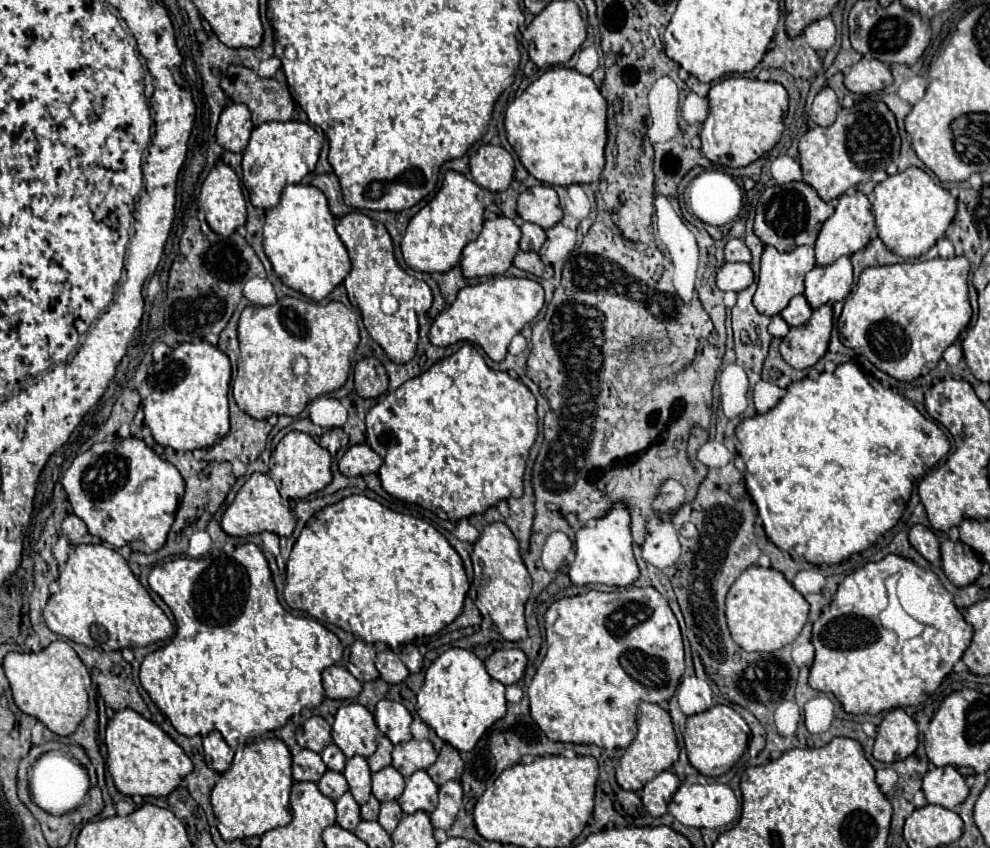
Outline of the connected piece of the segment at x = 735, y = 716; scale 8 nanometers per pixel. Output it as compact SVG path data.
M724 704L712 706L710 710L690 716L686 722L686 732L684 732L684 742L686 742L690 764L708 778L722 776L728 768L732 768L746 752L748 738L750 738L750 728L744 722L744 718L736 710Z

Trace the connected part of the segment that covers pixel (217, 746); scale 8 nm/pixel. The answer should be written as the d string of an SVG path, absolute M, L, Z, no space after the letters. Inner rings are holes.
M214 730L204 738L204 756L206 756L206 764L212 770L218 770L222 774L230 768L234 750L224 742L222 734L218 730Z

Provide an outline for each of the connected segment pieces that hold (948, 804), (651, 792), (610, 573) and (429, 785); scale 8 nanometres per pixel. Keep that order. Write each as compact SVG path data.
M954 766L930 770L924 776L922 790L930 804L938 804L938 806L944 806L950 810L954 806L962 804L968 796L968 786Z
M662 772L654 780L646 782L646 786L640 792L640 798L644 802L644 808L650 816L662 816L668 810L668 802L674 796L674 790L678 790L680 780L674 772Z
M616 502L612 510L604 516L594 520L594 526L584 526L578 530L574 546L576 558L568 570L570 582L574 586L584 584L610 584L610 586L630 586L638 576L638 564L632 554L632 536L630 536L630 514L622 502Z
M418 770L406 780L406 788L398 798L398 804L406 814L414 814L416 810L424 810L430 814L436 808L438 786L432 782L426 770Z

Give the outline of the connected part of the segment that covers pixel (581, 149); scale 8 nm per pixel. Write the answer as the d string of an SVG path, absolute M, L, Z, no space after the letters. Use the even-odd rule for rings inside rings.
M565 66L550 67L506 108L508 142L524 168L544 184L596 182L605 166L607 107L590 76Z

